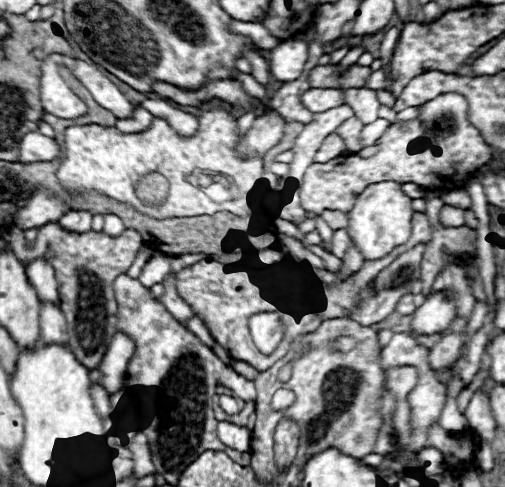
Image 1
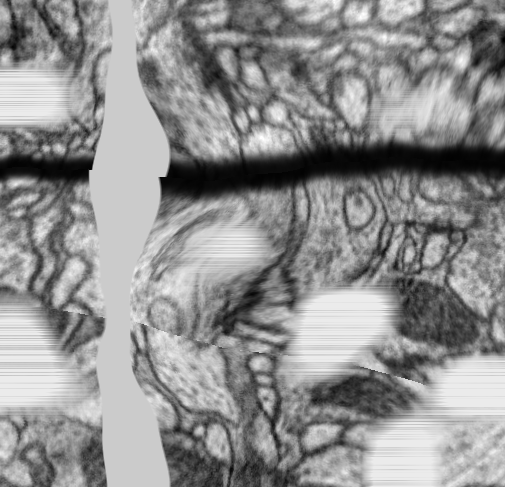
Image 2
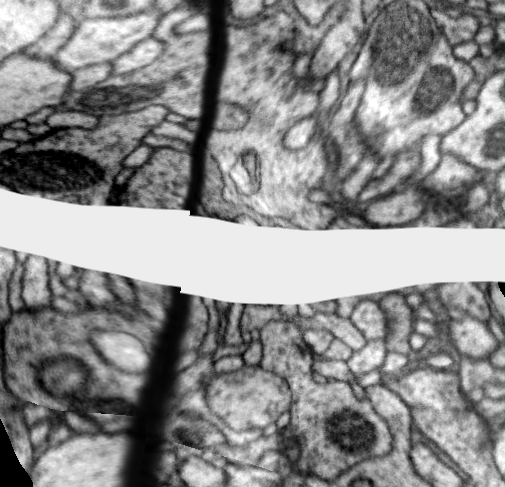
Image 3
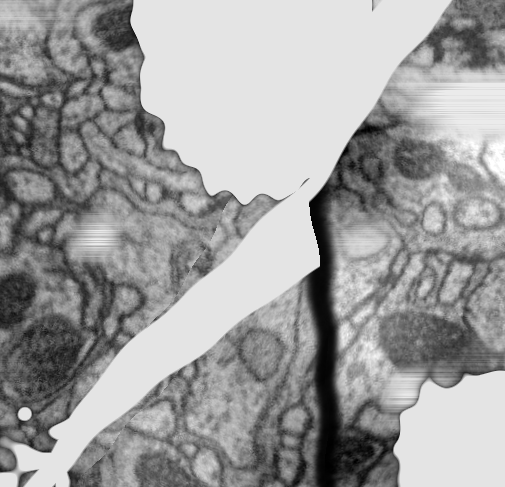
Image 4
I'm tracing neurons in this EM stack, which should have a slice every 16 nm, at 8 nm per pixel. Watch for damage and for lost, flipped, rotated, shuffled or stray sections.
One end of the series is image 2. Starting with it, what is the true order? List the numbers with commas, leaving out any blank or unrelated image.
2, 1, 4, 3

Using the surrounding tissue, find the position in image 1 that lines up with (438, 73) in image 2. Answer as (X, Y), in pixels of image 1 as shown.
(442, 401)

